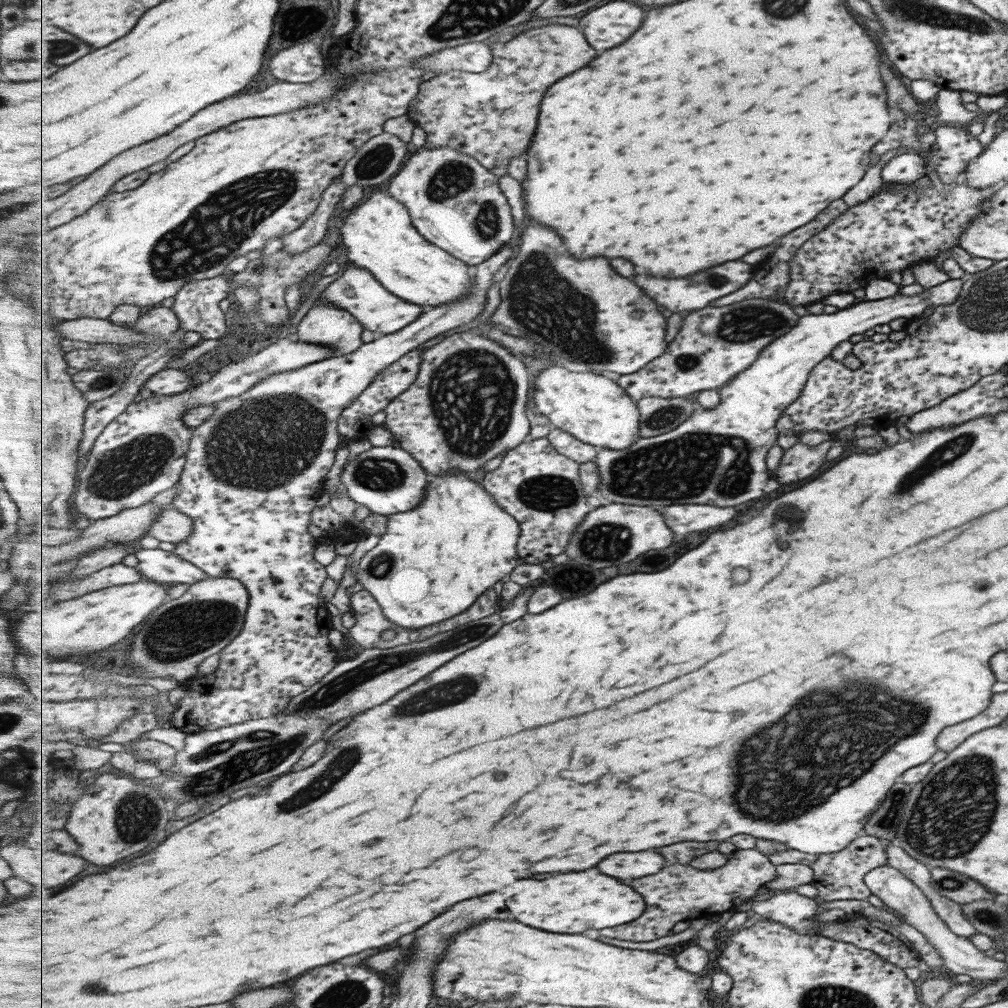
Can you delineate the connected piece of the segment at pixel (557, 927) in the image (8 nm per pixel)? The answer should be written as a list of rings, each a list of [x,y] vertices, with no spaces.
[[[597,868],[587,872],[571,872],[571,874],[555,874],[549,880],[541,880],[525,892],[513,896],[507,902],[515,920],[561,934],[583,934],[589,928],[613,928],[627,925],[645,914],[647,904],[645,898],[629,884],[601,874]]]

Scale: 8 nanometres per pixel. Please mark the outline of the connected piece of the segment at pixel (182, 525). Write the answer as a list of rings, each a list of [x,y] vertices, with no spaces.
[[[170,505],[159,514],[159,518],[146,534],[161,542],[171,542],[175,545],[185,542],[193,534],[193,528],[193,518]]]

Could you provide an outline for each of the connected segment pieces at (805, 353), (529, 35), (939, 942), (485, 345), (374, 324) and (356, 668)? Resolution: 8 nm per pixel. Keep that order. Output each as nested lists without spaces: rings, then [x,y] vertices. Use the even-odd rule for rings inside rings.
[[[947,279],[944,282],[923,289],[923,292],[913,295],[893,295],[881,300],[863,301],[858,300],[853,306],[837,309],[830,314],[807,314],[799,318],[799,325],[791,330],[790,334],[777,338],[771,342],[759,355],[758,360],[747,368],[745,372],[738,374],[731,382],[727,382],[719,389],[721,404],[717,408],[697,408],[693,416],[686,420],[675,430],[649,438],[639,438],[633,446],[627,450],[602,449],[597,458],[601,474],[599,493],[611,503],[638,504],[639,506],[673,506],[673,504],[715,504],[715,506],[739,506],[743,502],[751,502],[761,498],[763,494],[779,490],[775,485],[773,475],[768,469],[767,458],[773,445],[778,442],[781,434],[777,429],[777,422],[782,418],[783,412],[798,400],[801,388],[809,371],[817,362],[829,357],[831,350],[839,344],[851,338],[862,335],[869,329],[882,324],[887,324],[895,318],[918,317],[927,306],[945,306],[951,304],[957,294],[961,292],[962,279]]]
[[[550,24],[528,29],[517,36],[499,39],[493,46],[493,60],[482,73],[453,70],[423,81],[419,94],[411,102],[409,117],[426,132],[424,146],[453,147],[483,163],[497,176],[510,174],[511,159],[527,152],[539,124],[543,94],[557,80],[591,64],[597,58],[597,50],[591,46],[586,35],[577,26]]]
[[[883,864],[877,866],[863,876],[864,885],[870,891],[870,894],[877,896],[885,906],[894,909],[903,919],[903,922],[915,927],[917,931],[925,936],[927,942],[931,943],[939,957],[943,961],[945,969],[951,973],[967,974],[972,981],[985,982],[1001,978],[1005,974],[1005,963],[1001,960],[987,958],[982,952],[965,938],[953,934],[945,923],[935,914],[929,900],[923,895],[921,889],[918,889],[911,880],[895,868]]]
[[[474,328],[453,334],[425,349],[417,380],[407,392],[391,401],[383,426],[395,435],[397,446],[410,451],[431,476],[447,476],[454,471],[469,475],[496,464],[509,450],[529,439],[533,425],[527,416],[529,390],[525,362],[513,356],[509,347]],[[497,378],[501,378],[501,384],[493,386]]]
[[[353,264],[349,270],[342,270],[342,275],[329,283],[317,299],[351,312],[355,318],[359,318],[359,322],[366,330],[378,332],[384,336],[399,333],[403,328],[416,322],[419,315],[425,310],[423,306],[411,304],[411,302],[395,296],[375,278],[370,270],[359,268]]]
[[[495,613],[487,618],[469,622],[457,630],[440,632],[413,644],[401,644],[393,648],[364,649],[353,660],[341,660],[339,666],[327,674],[322,682],[313,686],[307,693],[301,693],[288,708],[284,709],[285,715],[299,717],[323,717],[327,721],[343,720],[364,712],[392,700],[403,690],[417,684],[421,678],[433,674],[437,668],[447,664],[451,658],[479,646],[481,642],[493,638],[505,626],[501,613]]]

